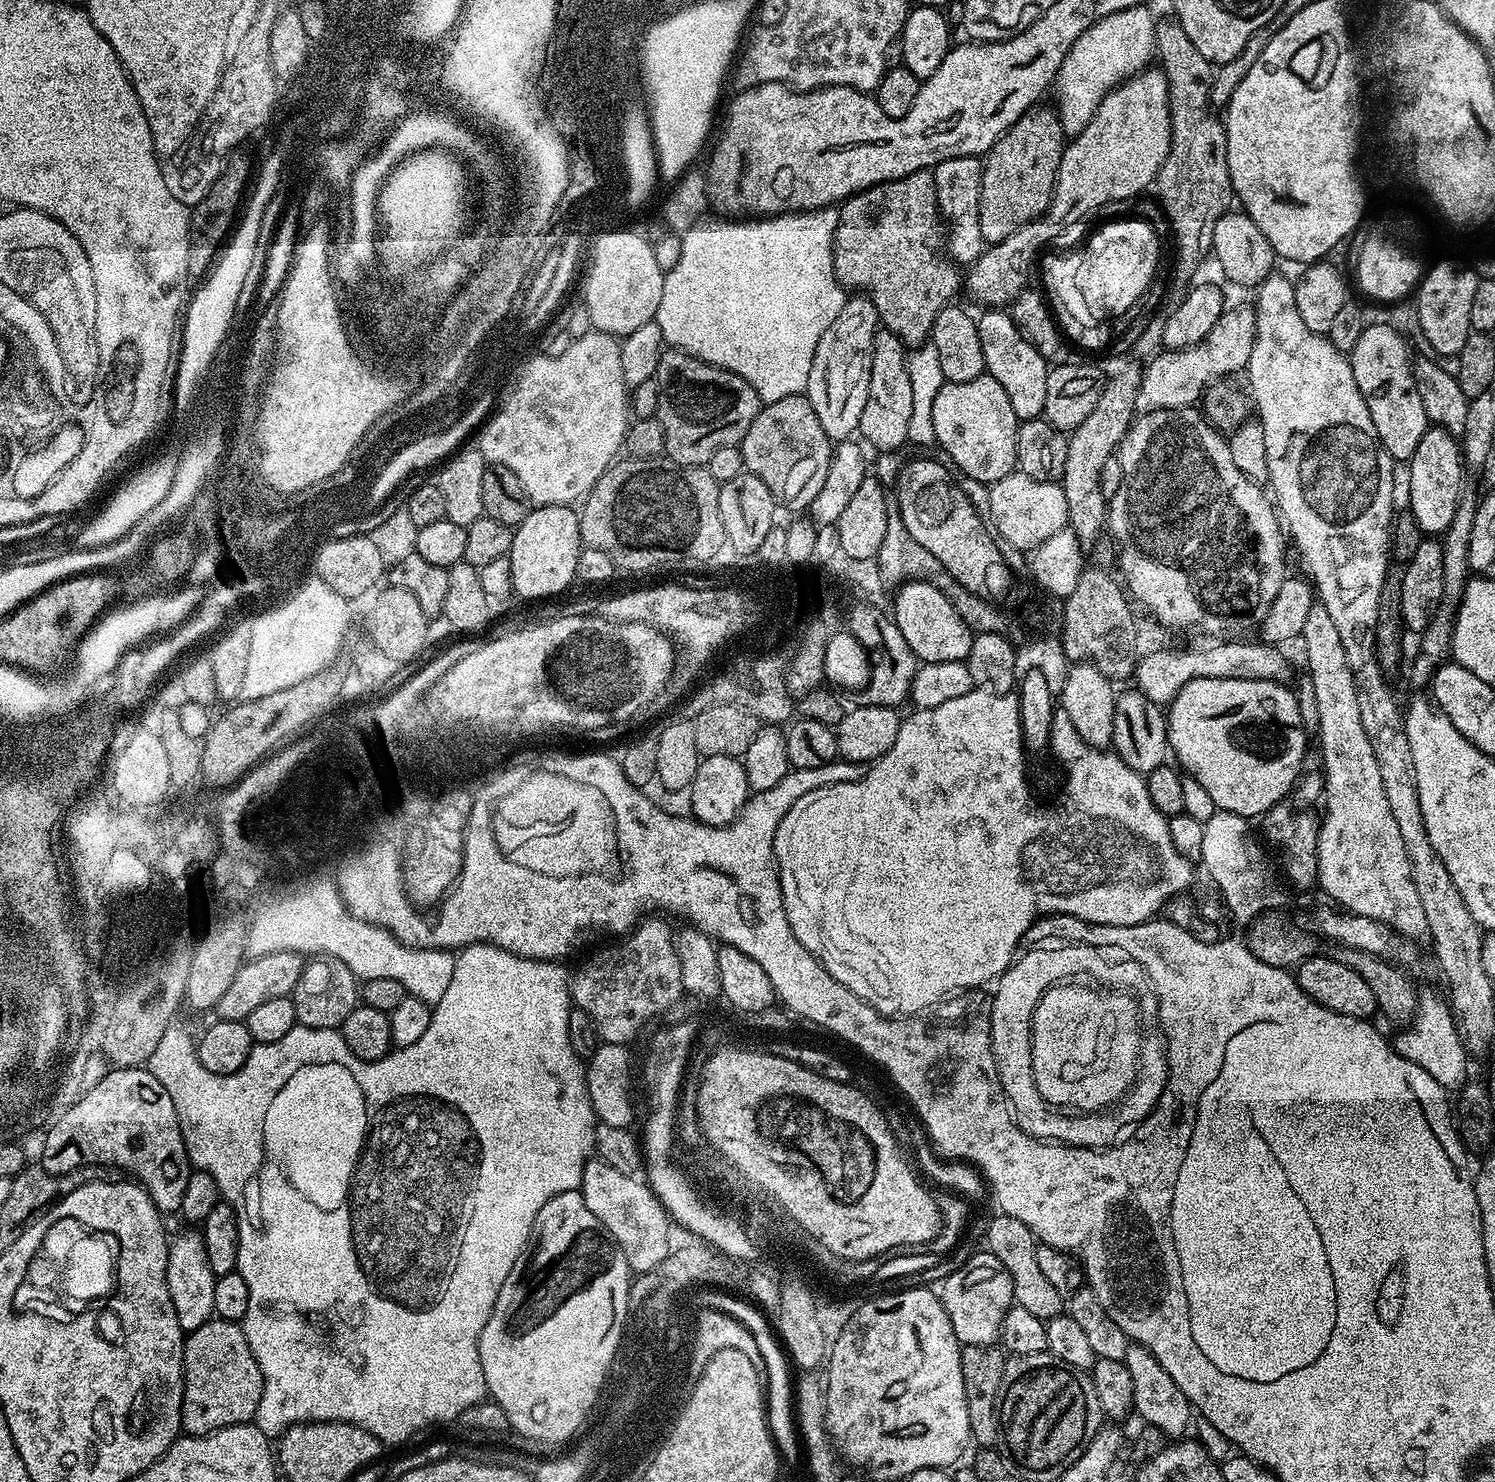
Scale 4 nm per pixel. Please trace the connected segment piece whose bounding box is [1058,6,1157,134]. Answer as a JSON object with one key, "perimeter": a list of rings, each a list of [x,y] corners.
{"perimeter":[[[1147,6],[1127,8],[1118,14],[1103,16],[1097,24],[1080,35],[1078,42],[1074,42],[1062,62],[1058,77],[1058,115],[1065,133],[1075,134],[1083,130],[1107,92],[1112,91],[1117,84],[1124,83],[1129,76],[1135,76],[1149,67],[1156,51],[1156,21],[1157,17],[1152,16]]]}

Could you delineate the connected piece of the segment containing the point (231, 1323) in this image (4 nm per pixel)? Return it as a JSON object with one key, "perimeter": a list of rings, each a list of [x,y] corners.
{"perimeter":[[[213,1318],[198,1330],[187,1333],[184,1337],[184,1393],[182,1394],[182,1414],[180,1427],[190,1436],[208,1436],[223,1428],[235,1424],[247,1424],[255,1421],[258,1402],[262,1402],[264,1375],[246,1342],[243,1327],[235,1320]]]}

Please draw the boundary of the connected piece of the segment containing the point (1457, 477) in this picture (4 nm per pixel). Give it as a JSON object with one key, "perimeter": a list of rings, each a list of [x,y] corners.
{"perimeter":[[[1429,427],[1418,442],[1412,459],[1407,461],[1408,468],[1408,504],[1412,517],[1418,522],[1421,533],[1443,534],[1454,522],[1456,505],[1462,495],[1460,487],[1464,484],[1466,461],[1462,455],[1462,444],[1444,428]]]}

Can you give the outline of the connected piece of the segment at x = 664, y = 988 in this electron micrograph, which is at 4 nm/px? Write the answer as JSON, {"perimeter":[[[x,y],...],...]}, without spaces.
{"perimeter":[[[648,918],[644,925],[625,935],[621,944],[594,953],[576,973],[571,973],[571,1003],[590,1014],[603,1043],[631,1045],[636,1031],[651,1016],[666,1011],[684,992],[674,932],[662,921],[652,919],[656,918]]]}

